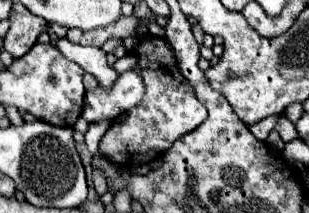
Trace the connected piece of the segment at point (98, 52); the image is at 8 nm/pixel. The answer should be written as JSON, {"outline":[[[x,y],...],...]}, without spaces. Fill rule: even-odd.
{"outline":[[[57,38],[57,48],[63,56],[67,56],[67,60],[77,62],[85,72],[91,72],[101,86],[109,88],[117,80],[117,72],[107,64],[105,52],[101,48],[71,44],[67,38]]]}

